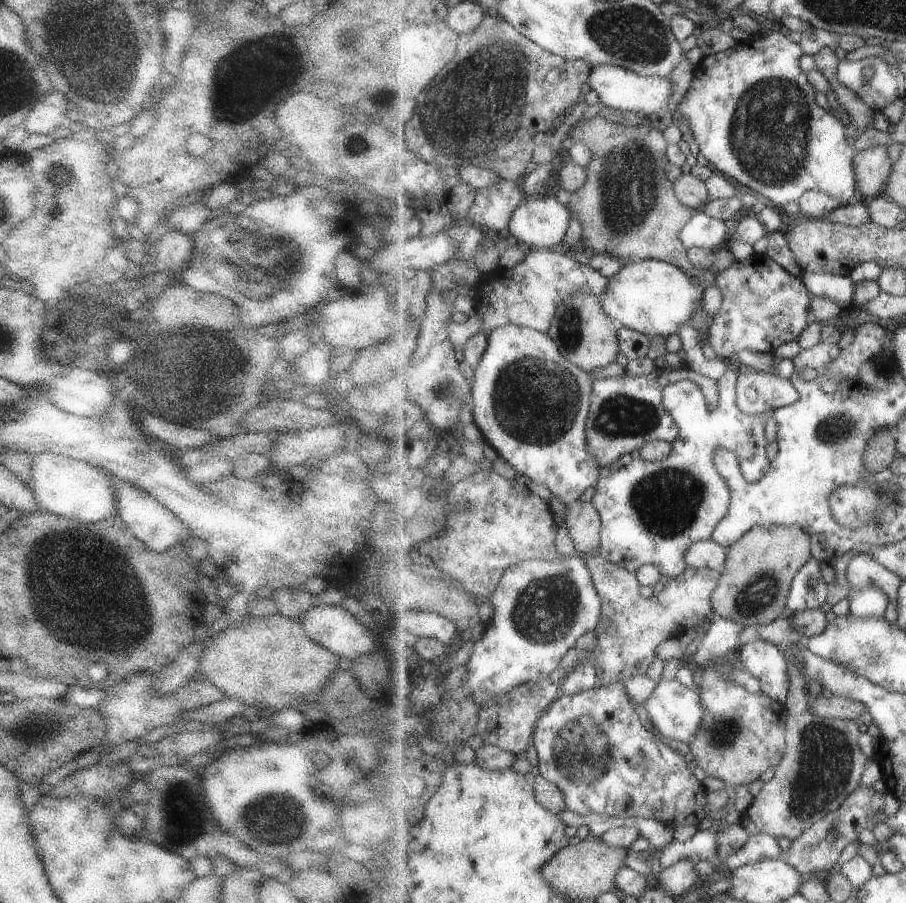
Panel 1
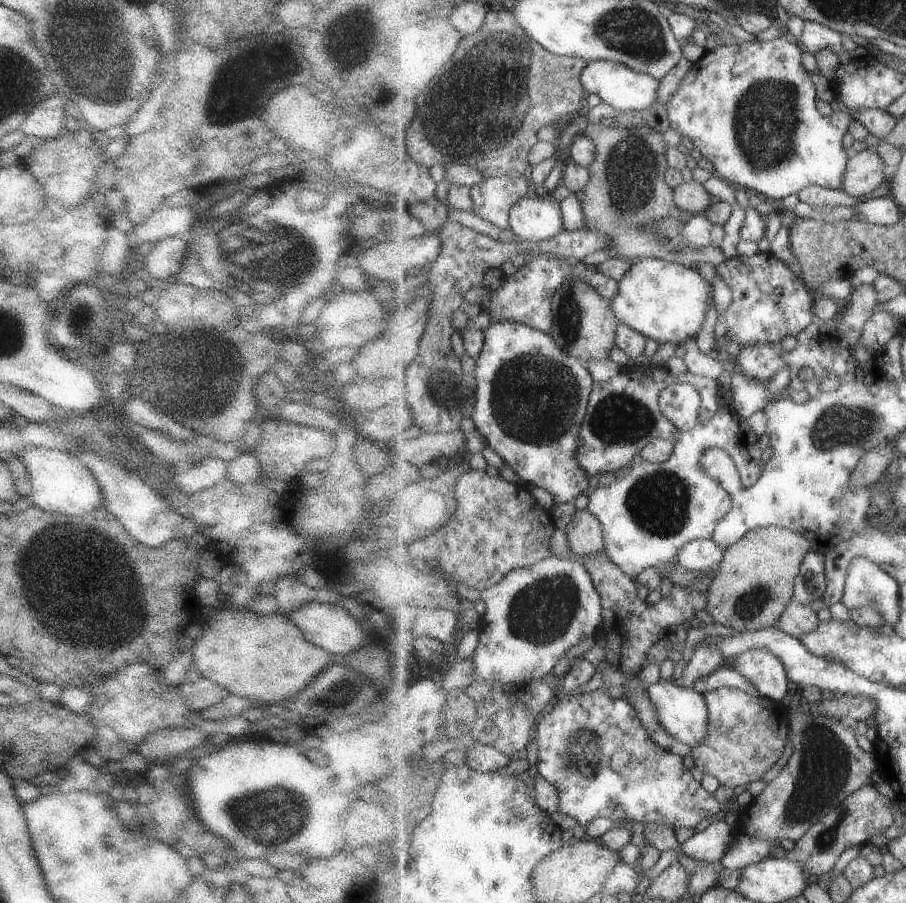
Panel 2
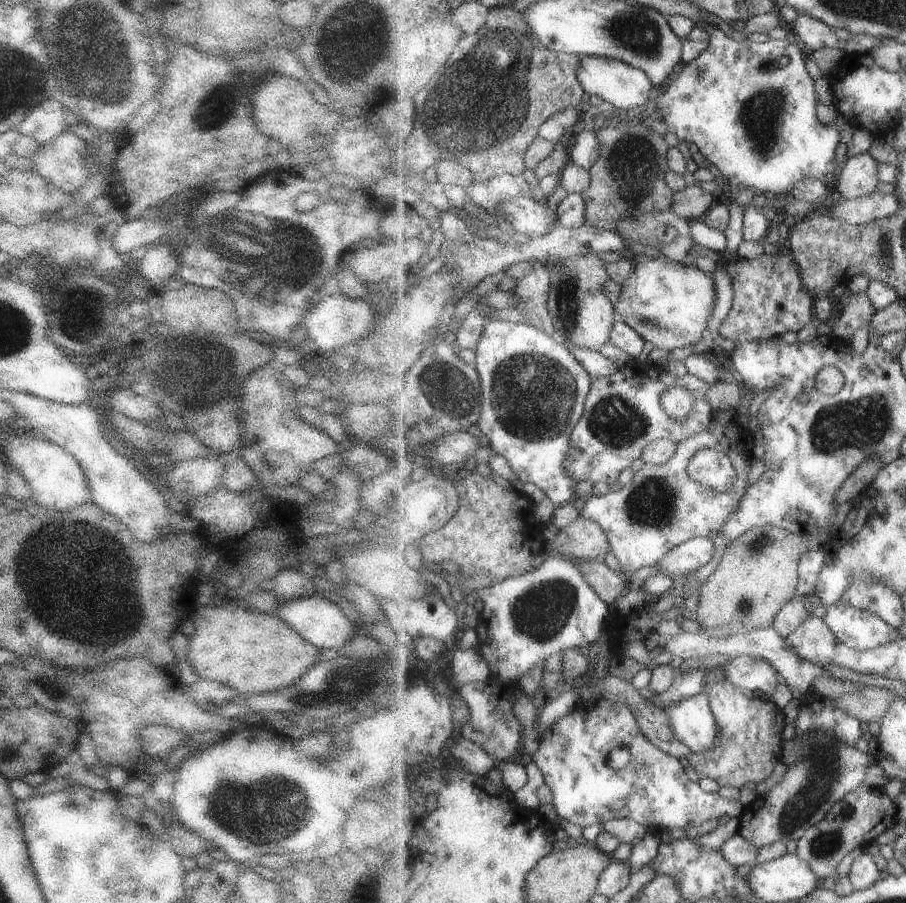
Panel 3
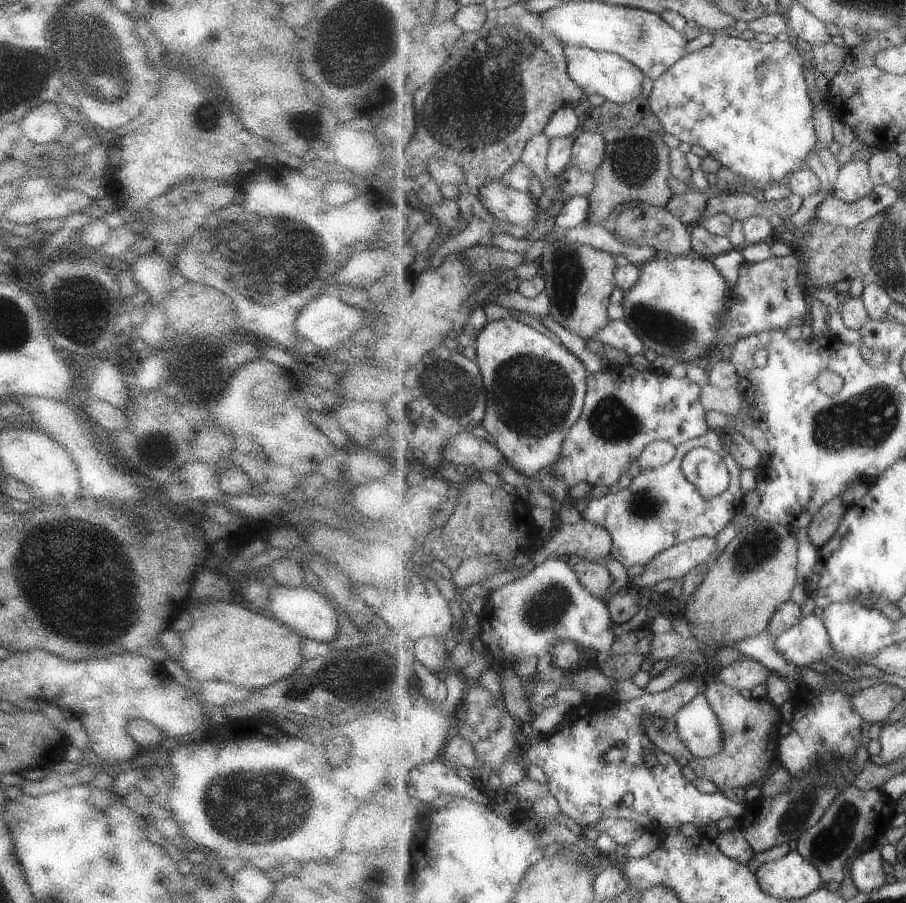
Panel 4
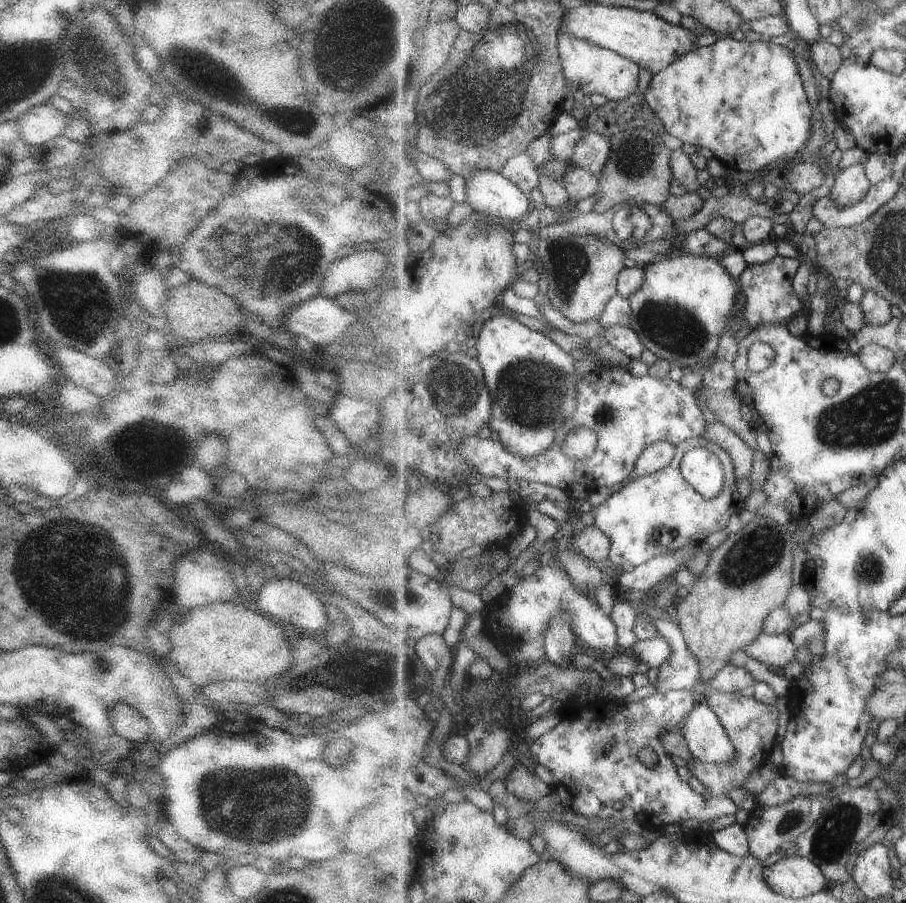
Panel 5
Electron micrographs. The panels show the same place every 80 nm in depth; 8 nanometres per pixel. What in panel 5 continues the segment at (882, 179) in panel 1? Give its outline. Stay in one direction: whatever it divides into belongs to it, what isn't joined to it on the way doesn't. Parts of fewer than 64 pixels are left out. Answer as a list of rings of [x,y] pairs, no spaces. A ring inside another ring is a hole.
[[[855,164],[839,170],[835,176],[836,181],[830,190],[830,198],[841,208],[861,202],[873,186],[867,178],[864,164]]]

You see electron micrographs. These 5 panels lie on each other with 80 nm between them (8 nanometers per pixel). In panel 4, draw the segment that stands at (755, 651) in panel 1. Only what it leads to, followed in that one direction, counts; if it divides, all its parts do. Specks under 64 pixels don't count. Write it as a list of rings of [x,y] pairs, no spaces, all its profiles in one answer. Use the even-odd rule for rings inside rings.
[[[739,658],[733,664],[719,670],[719,681],[735,690],[753,691],[761,684],[767,684],[771,670],[753,658]]]

